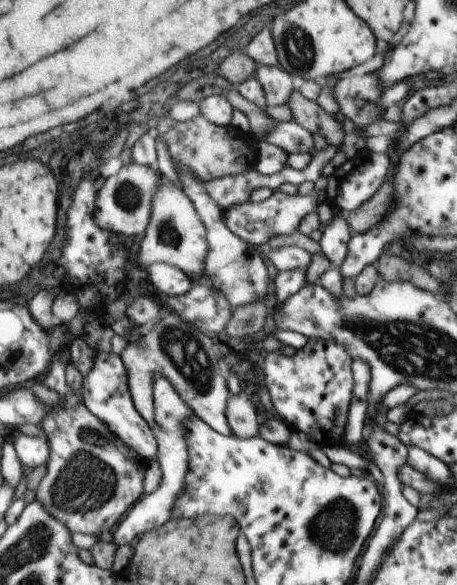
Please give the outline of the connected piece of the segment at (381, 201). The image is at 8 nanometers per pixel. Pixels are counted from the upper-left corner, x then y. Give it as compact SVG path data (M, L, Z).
M387 179L357 209L343 214L348 229L352 233L360 234L377 225L393 205L393 197L393 185Z

